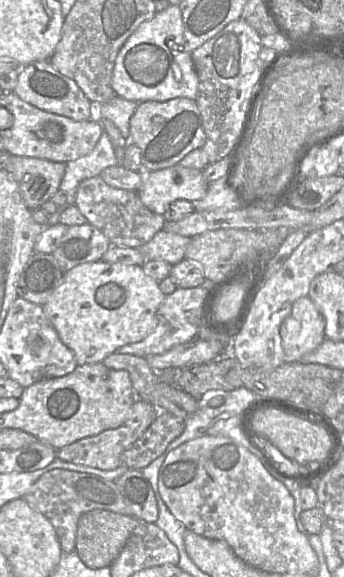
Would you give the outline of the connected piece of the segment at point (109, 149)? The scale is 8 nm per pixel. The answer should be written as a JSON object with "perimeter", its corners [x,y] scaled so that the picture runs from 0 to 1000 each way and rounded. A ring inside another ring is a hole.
{"perimeter":[[[299,227],[276,256],[250,270],[192,282],[174,328],[192,336],[195,350],[169,357],[166,366],[142,374],[140,392],[174,386],[177,371],[218,354],[224,331],[238,314],[291,303],[323,288],[343,284],[343,276],[314,232]]]}

